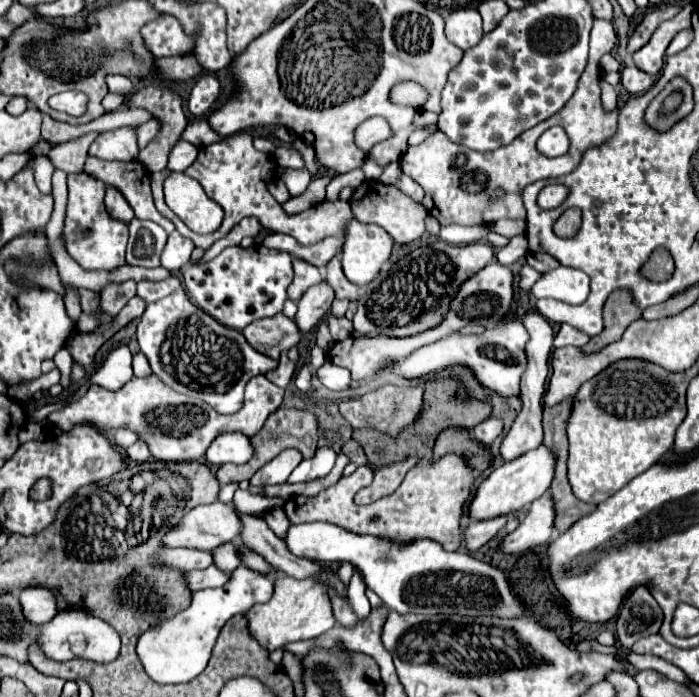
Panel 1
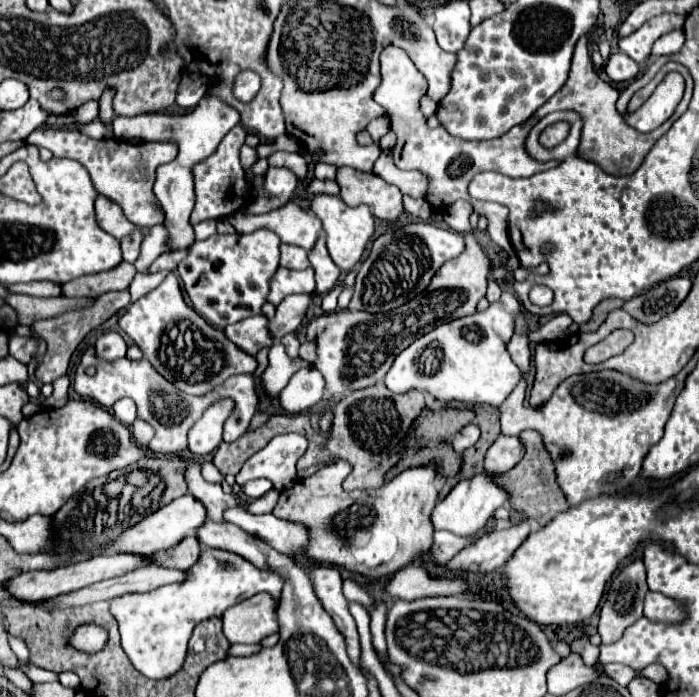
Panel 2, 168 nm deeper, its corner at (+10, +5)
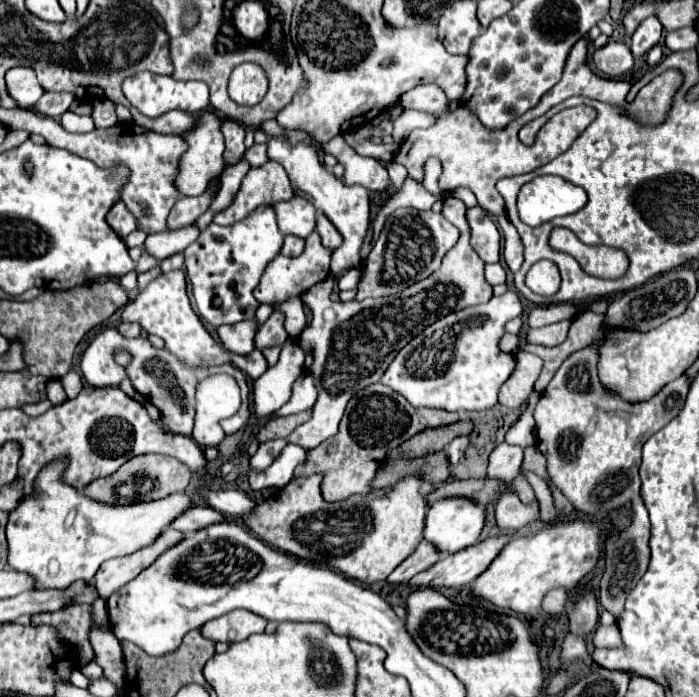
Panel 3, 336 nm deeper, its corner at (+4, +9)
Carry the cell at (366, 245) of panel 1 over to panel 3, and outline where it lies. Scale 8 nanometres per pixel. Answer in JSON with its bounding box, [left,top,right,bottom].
[268,137,370,277]

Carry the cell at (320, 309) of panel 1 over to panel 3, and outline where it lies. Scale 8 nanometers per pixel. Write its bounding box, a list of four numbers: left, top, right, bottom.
[256,311,288,349]

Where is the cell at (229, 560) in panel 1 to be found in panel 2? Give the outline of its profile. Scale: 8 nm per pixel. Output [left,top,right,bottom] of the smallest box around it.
[146,535,200,569]

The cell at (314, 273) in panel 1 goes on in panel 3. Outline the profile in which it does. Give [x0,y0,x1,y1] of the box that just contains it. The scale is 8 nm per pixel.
[282,235,306,257]

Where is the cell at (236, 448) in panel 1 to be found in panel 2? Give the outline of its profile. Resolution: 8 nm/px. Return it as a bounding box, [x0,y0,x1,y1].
[188,399,234,457]

